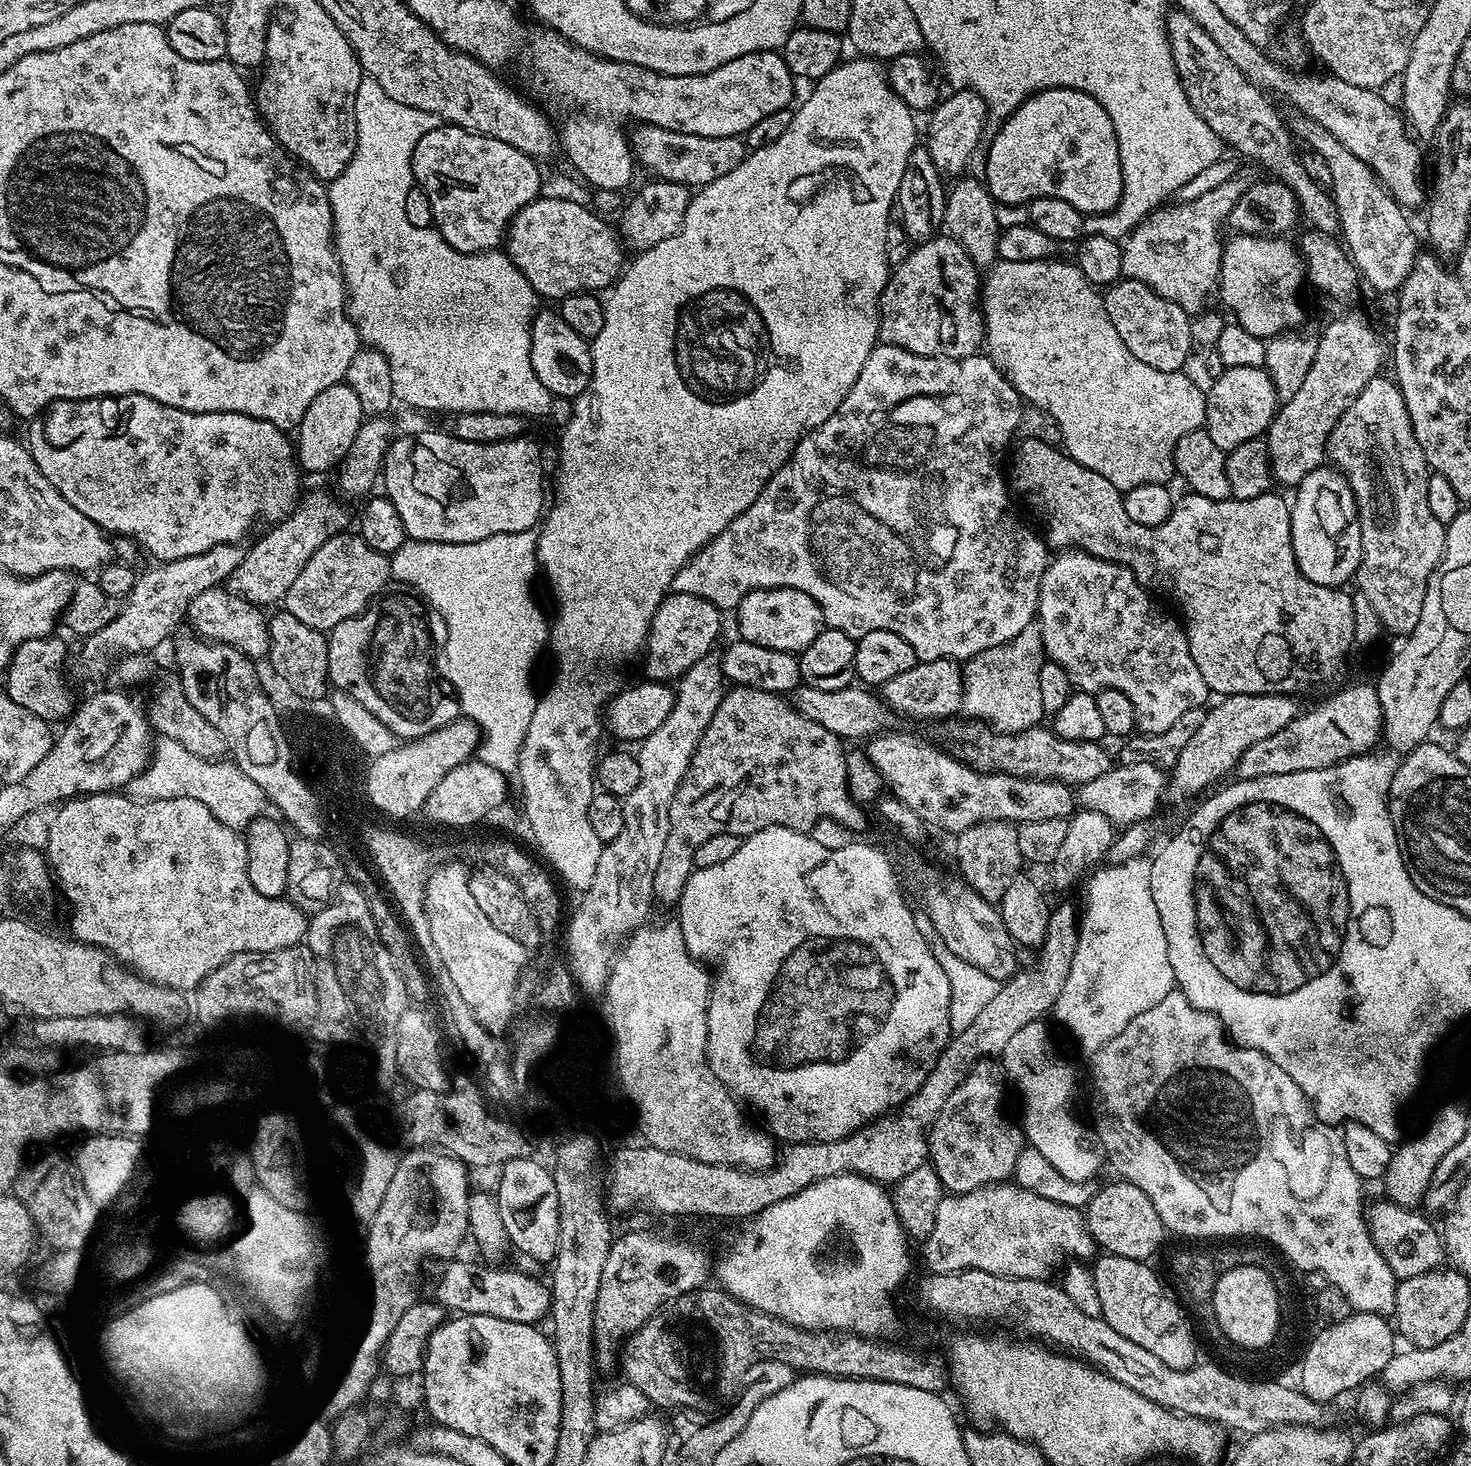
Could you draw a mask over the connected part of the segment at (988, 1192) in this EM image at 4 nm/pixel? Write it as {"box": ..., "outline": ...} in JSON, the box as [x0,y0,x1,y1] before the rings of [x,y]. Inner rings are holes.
{"box":[924,1182,1098,1280],"outline":[[[1014,1182],[992,1184],[973,1192],[944,1194],[938,1204],[933,1232],[928,1235],[924,1245],[924,1260],[933,1273],[982,1270],[1014,1279],[1048,1280],[1048,1260],[1055,1256],[1072,1256],[1068,1258],[1088,1262],[1098,1252],[1098,1245],[1088,1230],[1081,1209],[1050,1202],[1030,1190],[1019,1188]]]}

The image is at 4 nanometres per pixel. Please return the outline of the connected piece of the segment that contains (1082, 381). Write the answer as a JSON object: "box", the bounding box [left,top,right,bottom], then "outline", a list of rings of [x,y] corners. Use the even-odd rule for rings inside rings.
{"box":[982,258,1206,490],"outline":[[[1060,258],[1035,260],[1034,262],[1010,262],[1006,260],[999,266],[993,267],[991,272],[1000,289],[995,292],[994,289],[988,288],[985,292],[982,292],[982,300],[984,296],[982,315],[986,325],[987,339],[989,341],[993,340],[1000,347],[1001,354],[1008,356],[1006,375],[1008,381],[1016,387],[1016,393],[1027,403],[1029,400],[1034,407],[1041,408],[1042,411],[1049,412],[1052,415],[1052,420],[1060,427],[1060,436],[1064,439],[1064,444],[1062,443],[1063,451],[1067,452],[1069,456],[1073,456],[1082,466],[1102,474],[1102,478],[1106,478],[1106,482],[1110,482],[1121,490],[1142,486],[1143,484],[1167,485],[1169,483],[1168,479],[1173,479],[1174,476],[1172,451],[1178,442],[1178,438],[1182,438],[1182,434],[1190,434],[1195,428],[1204,427],[1204,415],[1206,414],[1205,389],[1203,387],[1200,389],[1187,376],[1187,371],[1163,372],[1162,370],[1154,370],[1154,366],[1146,366],[1146,362],[1138,362],[1138,358],[1134,358],[1134,354],[1130,354],[1130,350],[1126,350],[1126,342],[1122,342],[1122,338],[1118,338],[1118,330],[1114,330],[1114,322],[1110,322],[1110,318],[1106,314],[1103,295],[1081,274],[1075,263],[1063,264]]]}

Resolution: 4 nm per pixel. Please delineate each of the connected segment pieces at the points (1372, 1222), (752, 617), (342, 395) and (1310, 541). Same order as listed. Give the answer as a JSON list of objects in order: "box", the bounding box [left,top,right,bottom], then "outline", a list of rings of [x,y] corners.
[{"box":[1367,1198,1446,1281],"outline":[[[1389,1198],[1381,1199],[1373,1208],[1371,1205],[1367,1209],[1368,1233],[1372,1236],[1374,1246],[1378,1246],[1382,1258],[1386,1258],[1386,1266],[1390,1266],[1397,1281],[1435,1272],[1446,1260],[1446,1249],[1437,1225],[1435,1228],[1423,1211],[1395,1204]]]},{"box":[734,588,825,654],"outline":[[[759,588],[746,594],[734,609],[736,624],[740,627],[739,639],[754,642],[754,646],[766,646],[770,650],[782,650],[801,654],[825,627],[824,611],[810,594],[797,588]]]},{"box":[298,382,366,473],"outline":[[[345,382],[330,386],[330,390],[322,390],[314,402],[310,402],[310,410],[302,418],[298,429],[298,463],[305,473],[328,472],[337,467],[343,460],[354,438],[358,434],[366,415],[358,400],[358,394]]]},{"box":[1290,466,1362,588],"outline":[[[1321,466],[1306,474],[1295,492],[1296,501],[1290,504],[1292,545],[1302,574],[1324,588],[1344,586],[1355,577],[1362,558],[1356,495],[1348,479],[1335,467]]]}]

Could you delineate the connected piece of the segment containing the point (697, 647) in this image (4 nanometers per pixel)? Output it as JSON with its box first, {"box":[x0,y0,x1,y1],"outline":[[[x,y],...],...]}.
{"box":[644,592,721,682],"outline":[[[672,592],[665,595],[654,618],[648,623],[648,639],[644,656],[644,672],[649,681],[672,682],[681,677],[694,662],[713,651],[720,634],[721,609],[706,598],[694,594]]]}

